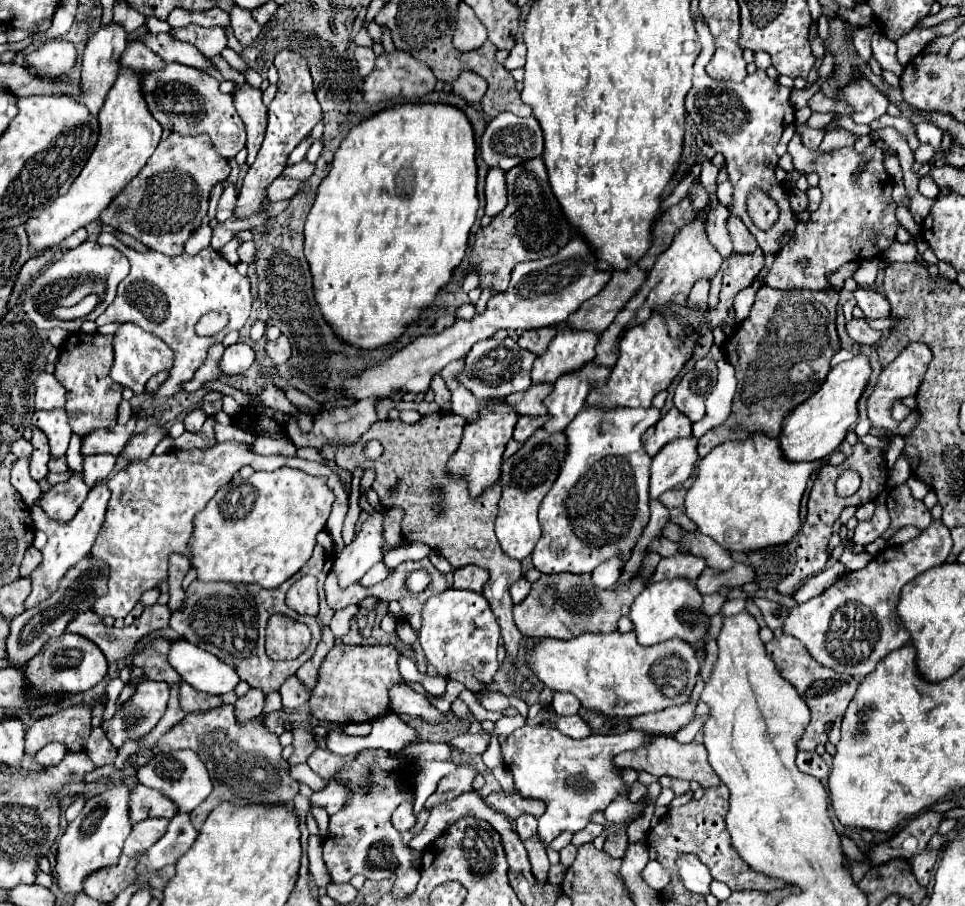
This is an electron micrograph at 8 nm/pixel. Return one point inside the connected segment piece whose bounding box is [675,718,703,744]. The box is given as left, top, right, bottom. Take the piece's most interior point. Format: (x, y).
(688, 734)

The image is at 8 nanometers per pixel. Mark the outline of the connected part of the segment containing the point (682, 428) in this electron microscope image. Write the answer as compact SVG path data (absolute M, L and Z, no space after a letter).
M671 408L657 424L655 434L647 438L645 450L649 456L655 456L667 442L679 438L679 436L691 436L691 420L685 418L685 414L679 414L679 410Z

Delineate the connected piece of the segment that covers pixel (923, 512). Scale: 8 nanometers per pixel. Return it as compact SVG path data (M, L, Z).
M907 484L890 490L887 508L889 508L889 516L891 516L891 526L883 534L885 540L901 526L909 524L909 526L924 530L932 522L930 510L924 505L923 501L913 498Z

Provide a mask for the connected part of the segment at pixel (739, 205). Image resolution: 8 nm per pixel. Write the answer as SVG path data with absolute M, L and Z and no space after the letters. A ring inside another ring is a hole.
M697 18L695 26L697 26L697 34L699 34L699 42L701 42L703 50L693 66L693 88L689 90L689 94L685 98L687 112L693 118L703 140L725 156L729 182L733 184L733 202L729 206L729 212L743 220L743 224L757 238L757 242L765 254L777 254L783 246L789 244L791 234L793 234L795 226L799 224L795 218L795 212L791 208L791 202L789 202L789 188L783 182L777 182L777 178L773 176L779 158L787 152L787 144L797 132L795 130L795 108L789 104L791 88L785 88L777 80L767 78L767 74L763 70L747 74L745 80L739 84L717 82L713 78L709 78L705 72L705 64L713 56L715 44L707 30L707 24L701 18ZM753 186L763 188L781 208L779 220L769 230L757 228L745 210L745 200Z

